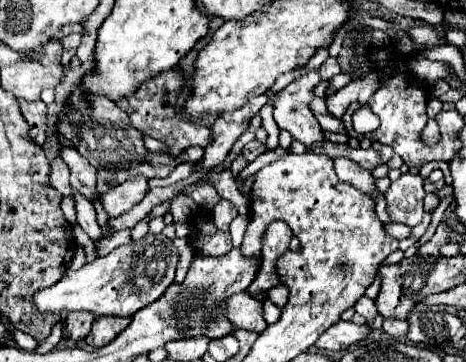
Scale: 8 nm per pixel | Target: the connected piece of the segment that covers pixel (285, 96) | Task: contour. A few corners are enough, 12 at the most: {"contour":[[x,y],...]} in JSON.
{"contour":[[309,70],[279,92],[273,116],[307,148],[323,142],[309,104],[321,82]]}

